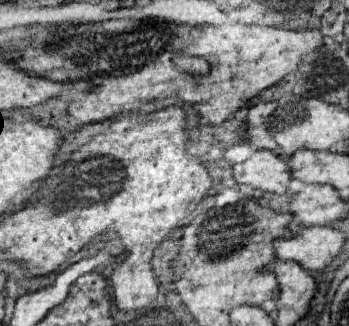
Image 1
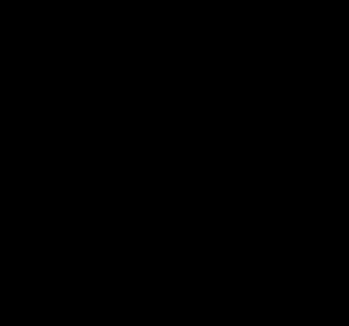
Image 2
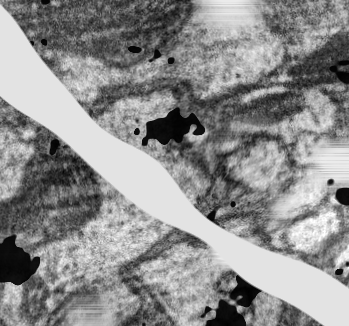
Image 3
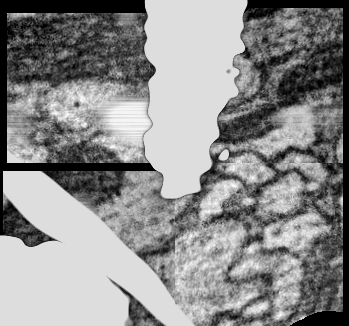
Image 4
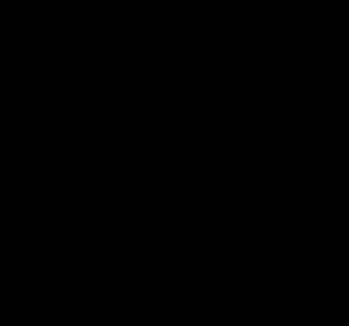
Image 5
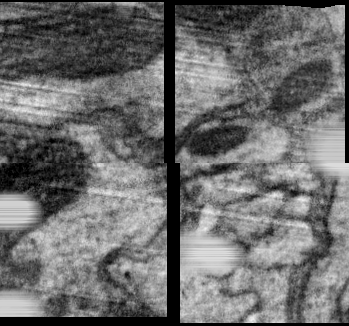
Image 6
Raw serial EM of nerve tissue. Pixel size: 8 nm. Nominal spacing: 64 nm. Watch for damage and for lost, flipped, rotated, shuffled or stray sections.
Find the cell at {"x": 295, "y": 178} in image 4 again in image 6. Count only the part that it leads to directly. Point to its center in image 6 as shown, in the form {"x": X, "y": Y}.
{"x": 250, "y": 218}

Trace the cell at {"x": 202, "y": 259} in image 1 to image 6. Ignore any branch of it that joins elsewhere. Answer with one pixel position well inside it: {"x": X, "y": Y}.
{"x": 194, "y": 302}

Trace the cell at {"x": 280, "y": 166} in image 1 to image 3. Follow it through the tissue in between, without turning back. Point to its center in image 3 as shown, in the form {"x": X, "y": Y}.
{"x": 265, "y": 164}

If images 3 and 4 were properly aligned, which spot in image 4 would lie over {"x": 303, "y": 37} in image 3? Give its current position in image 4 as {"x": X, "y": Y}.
{"x": 294, "y": 44}

